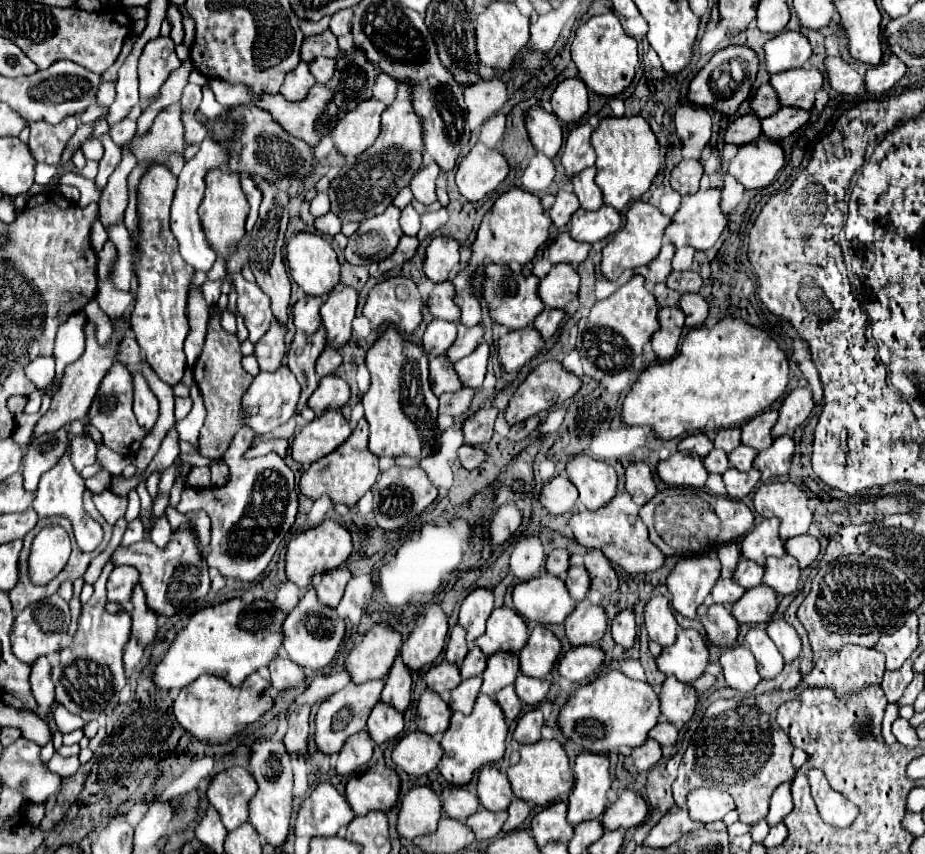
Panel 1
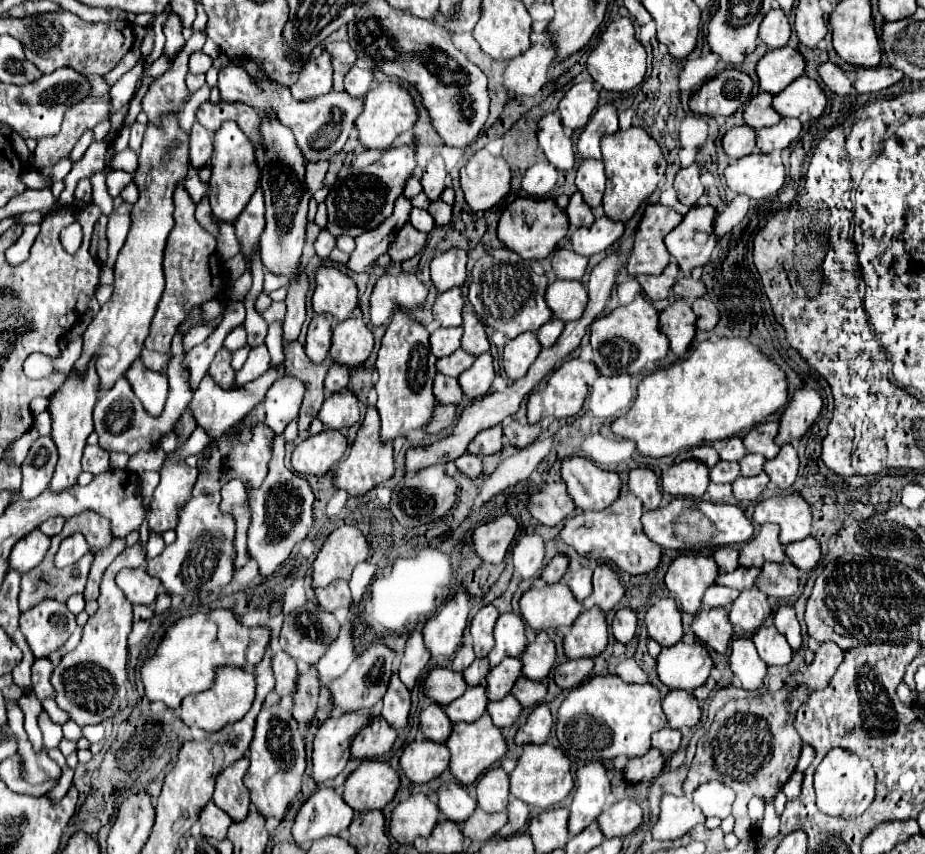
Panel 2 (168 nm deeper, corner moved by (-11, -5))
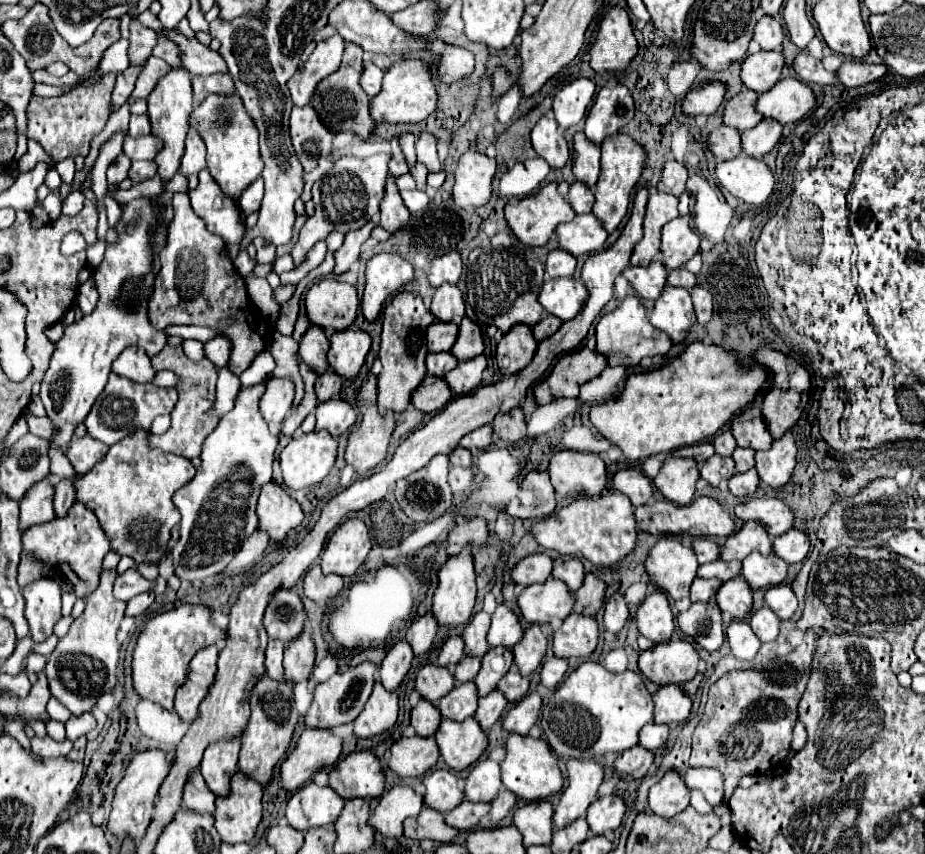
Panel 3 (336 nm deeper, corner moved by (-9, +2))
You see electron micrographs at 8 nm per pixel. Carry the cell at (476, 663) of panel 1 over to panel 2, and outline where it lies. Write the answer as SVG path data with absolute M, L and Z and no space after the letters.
M484 657L484 659L476 659L476 661L464 671L464 679L466 679L468 685L484 683L488 671L490 671L490 663L488 663L488 659L486 659L486 657Z

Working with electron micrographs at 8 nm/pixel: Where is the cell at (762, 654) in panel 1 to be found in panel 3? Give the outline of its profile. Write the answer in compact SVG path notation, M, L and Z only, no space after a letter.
M768 606L752 612L750 626L754 634L760 638L760 642L774 642L780 634L780 620Z

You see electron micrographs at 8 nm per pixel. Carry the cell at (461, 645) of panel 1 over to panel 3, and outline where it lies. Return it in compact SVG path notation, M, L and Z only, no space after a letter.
M452 636L444 642L444 646L440 648L440 656L438 656L438 664L454 670L456 664L464 658L464 640L460 636Z

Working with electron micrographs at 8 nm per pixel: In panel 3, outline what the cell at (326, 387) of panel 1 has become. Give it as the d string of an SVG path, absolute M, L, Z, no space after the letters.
M332 398L316 406L316 430L328 430L334 438L354 426L356 418L356 410L342 398Z

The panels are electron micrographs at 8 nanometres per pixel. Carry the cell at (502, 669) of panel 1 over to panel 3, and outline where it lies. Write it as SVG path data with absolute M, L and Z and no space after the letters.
M504 646L490 648L488 654L484 654L482 658L482 668L478 676L474 678L478 686L478 694L480 696L490 694L496 688L498 680L512 668L512 662L514 662L514 654L510 648L504 648Z

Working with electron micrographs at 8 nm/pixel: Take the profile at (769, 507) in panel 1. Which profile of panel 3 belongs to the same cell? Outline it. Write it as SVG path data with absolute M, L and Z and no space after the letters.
M750 498L746 504L738 504L734 512L744 522L756 520L764 524L772 540L786 534L794 526L792 508L780 498Z

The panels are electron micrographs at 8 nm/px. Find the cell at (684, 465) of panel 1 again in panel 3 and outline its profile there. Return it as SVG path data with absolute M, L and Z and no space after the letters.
M668 458L654 478L656 488L664 498L686 506L692 502L696 492L696 482L700 478L700 470L696 460L692 458Z

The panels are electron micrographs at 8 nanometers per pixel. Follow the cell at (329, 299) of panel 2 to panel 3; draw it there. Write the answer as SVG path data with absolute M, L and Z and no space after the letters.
M322 278L306 292L306 312L324 330L346 330L358 314L358 294L352 284Z

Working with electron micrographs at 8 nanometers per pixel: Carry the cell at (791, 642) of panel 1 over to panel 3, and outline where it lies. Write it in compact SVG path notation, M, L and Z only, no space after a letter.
M780 584L780 586L774 586L766 592L764 596L766 604L774 610L774 614L784 622L788 618L794 616L796 608L798 608L798 600L792 592L792 588L788 584Z

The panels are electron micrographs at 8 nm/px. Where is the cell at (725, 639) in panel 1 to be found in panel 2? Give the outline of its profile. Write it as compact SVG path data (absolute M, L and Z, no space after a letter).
M714 607L702 609L700 613L694 615L692 631L700 643L708 645L716 653L726 653L734 627L728 619L728 611L724 607Z

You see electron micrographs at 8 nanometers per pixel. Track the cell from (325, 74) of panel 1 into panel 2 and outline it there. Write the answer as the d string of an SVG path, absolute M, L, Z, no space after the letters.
M352 67L344 79L344 85L352 97L364 97L368 93L372 81L374 81L374 75L370 71L364 71L360 67Z

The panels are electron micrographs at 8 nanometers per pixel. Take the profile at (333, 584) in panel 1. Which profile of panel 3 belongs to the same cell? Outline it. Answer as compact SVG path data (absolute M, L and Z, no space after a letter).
M312 566L304 578L304 594L322 604L322 602L328 602L330 598L338 596L338 592L344 588L344 578L342 576L324 576L320 572L320 566Z

